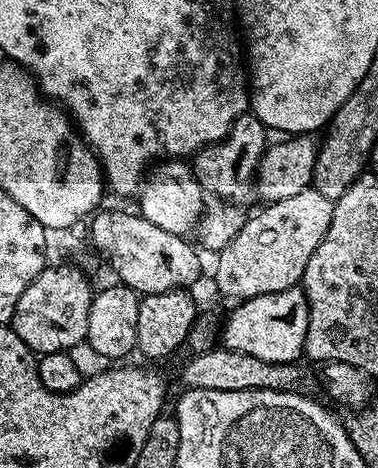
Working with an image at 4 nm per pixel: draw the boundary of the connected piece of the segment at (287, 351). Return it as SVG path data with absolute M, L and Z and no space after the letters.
M299 286L282 293L245 299L233 307L236 308L229 313L224 331L222 327L223 346L238 353L250 353L250 357L262 357L262 361L271 363L292 363L301 358L308 328L308 302Z

